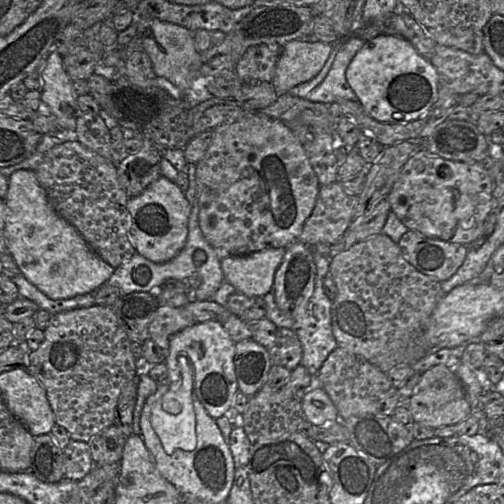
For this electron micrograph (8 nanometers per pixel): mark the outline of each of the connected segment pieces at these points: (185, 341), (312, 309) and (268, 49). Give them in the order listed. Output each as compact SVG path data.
M216 320L195 323L170 337L165 359L166 383L169 387L173 382L181 381L179 361L181 355L186 356L192 365L193 388L208 414L216 420L231 413L234 397L239 391L234 364L235 342L222 323Z
M313 249L313 259L316 266L314 292L309 300L304 318L294 319L289 314L280 310L275 302L273 287L263 298L266 305L265 317L272 321L278 328L288 328L297 334L302 344L302 359L300 364L304 366L311 375L317 375L329 354L339 346L334 337L331 324L332 301L327 297L323 289L324 279L329 272L330 258L321 255Z
M259 44L250 46L235 66L235 72L241 82L256 78L271 82L276 72L276 65L283 47Z

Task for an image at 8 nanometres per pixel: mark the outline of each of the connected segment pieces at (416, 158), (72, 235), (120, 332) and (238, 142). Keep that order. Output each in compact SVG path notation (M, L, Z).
M419 148L403 165L387 199L392 212L408 229L417 230L429 238L469 245L483 233L485 219L492 211L494 187L495 180L483 164L452 161Z
M17 170L8 177L8 192L4 201L4 236L8 253L15 260L20 273L46 296L51 299L69 299L93 293L111 277L115 268L94 252L77 229L57 213L33 170Z
M94 304L90 307L77 308L73 310L59 312L57 314L51 315L47 327L44 329L44 340L40 346L34 350L27 352L25 360L25 369L34 377L36 377L42 386L45 388L48 401L53 410L55 423L64 427L71 440L88 442L95 434L99 433L101 430L111 426L114 423L115 411L118 404L118 399L124 385L134 378L137 374L137 367L139 363L134 358L127 333L123 327L122 322L118 318L112 306L103 306Z
M248 112L212 131L212 141L196 165L198 221L205 239L220 260L265 249L287 248L298 240L321 186L303 144L285 122L262 112Z

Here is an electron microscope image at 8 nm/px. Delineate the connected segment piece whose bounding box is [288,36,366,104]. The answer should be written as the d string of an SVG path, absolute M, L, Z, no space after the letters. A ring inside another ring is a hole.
M349 36L333 45L333 50L321 72L305 83L289 90L289 94L311 102L330 104L341 99L358 101L345 73L351 60L366 41Z

